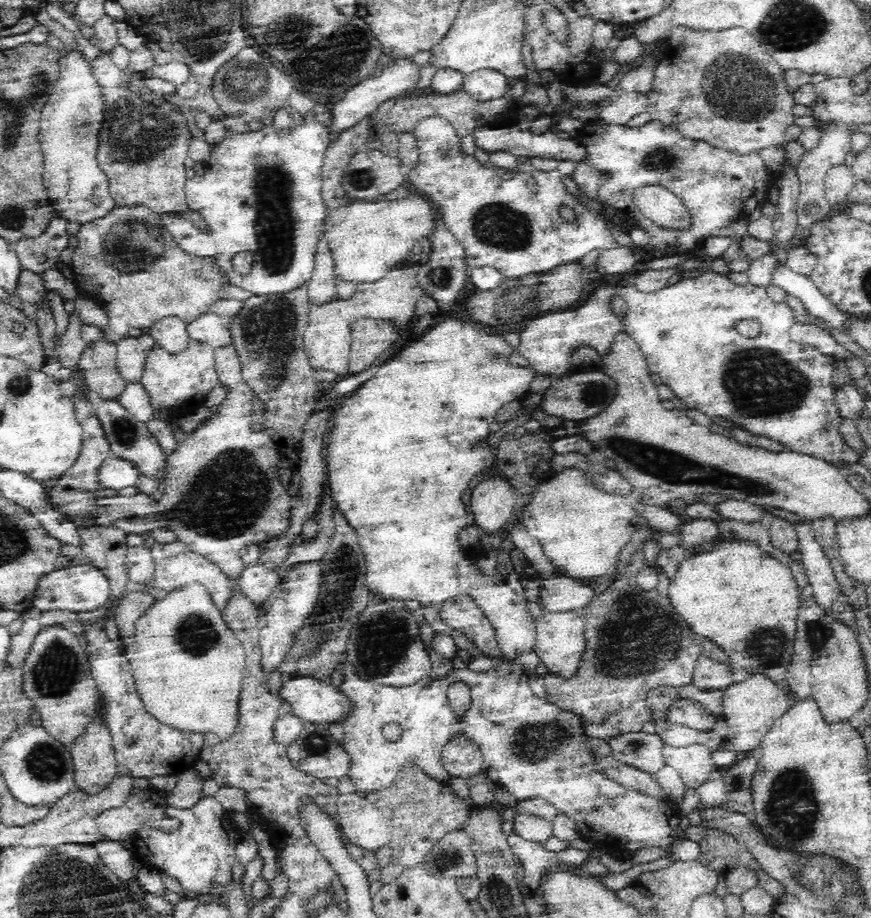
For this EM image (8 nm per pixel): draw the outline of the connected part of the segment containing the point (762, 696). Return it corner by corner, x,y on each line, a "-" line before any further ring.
760,673
749,674
746,680
730,684
723,692
722,718
729,726
726,740
740,754
761,748
761,742
774,719
782,716
792,704
788,694
776,682

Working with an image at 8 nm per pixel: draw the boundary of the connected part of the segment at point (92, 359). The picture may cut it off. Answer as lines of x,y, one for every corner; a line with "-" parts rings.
110,337
92,341
81,353
85,382
96,400
116,399
126,386
116,367
118,345

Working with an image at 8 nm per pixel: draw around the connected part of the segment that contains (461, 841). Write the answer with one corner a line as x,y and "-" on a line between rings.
463,827
445,832
426,853
423,863
434,876
474,876
475,854
468,832

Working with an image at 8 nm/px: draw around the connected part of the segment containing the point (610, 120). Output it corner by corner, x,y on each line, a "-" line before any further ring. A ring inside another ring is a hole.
626,92
601,108
598,120
612,125
626,125
634,116
647,112
647,100
642,93

